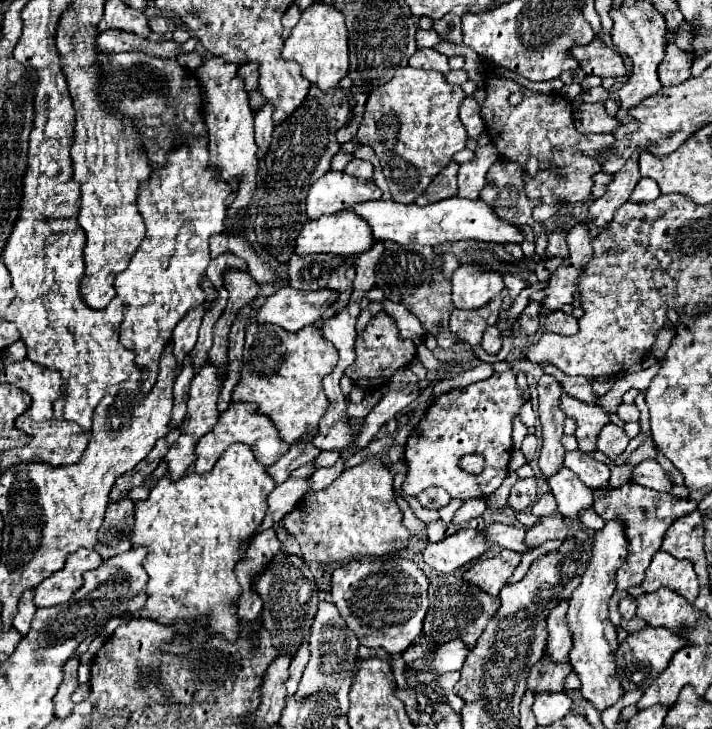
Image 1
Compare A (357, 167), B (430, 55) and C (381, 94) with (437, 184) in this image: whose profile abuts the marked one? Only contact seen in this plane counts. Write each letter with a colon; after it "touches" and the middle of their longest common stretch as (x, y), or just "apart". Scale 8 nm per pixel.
A: apart
B: apart
C: touches (432, 180)

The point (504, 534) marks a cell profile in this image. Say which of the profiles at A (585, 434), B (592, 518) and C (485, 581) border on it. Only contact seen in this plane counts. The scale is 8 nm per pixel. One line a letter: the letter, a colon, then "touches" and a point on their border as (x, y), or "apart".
A: apart
B: apart
C: touches (512, 551)

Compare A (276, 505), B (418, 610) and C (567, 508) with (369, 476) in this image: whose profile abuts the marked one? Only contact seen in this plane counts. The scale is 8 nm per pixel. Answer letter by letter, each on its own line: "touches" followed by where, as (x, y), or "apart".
A: touches (294, 507)
B: touches (370, 557)
C: apart

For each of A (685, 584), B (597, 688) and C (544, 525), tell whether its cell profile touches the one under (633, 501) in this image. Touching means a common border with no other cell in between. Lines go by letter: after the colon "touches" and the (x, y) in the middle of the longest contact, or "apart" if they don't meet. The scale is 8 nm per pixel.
A: touches (648, 566)
B: touches (627, 546)
C: apart

